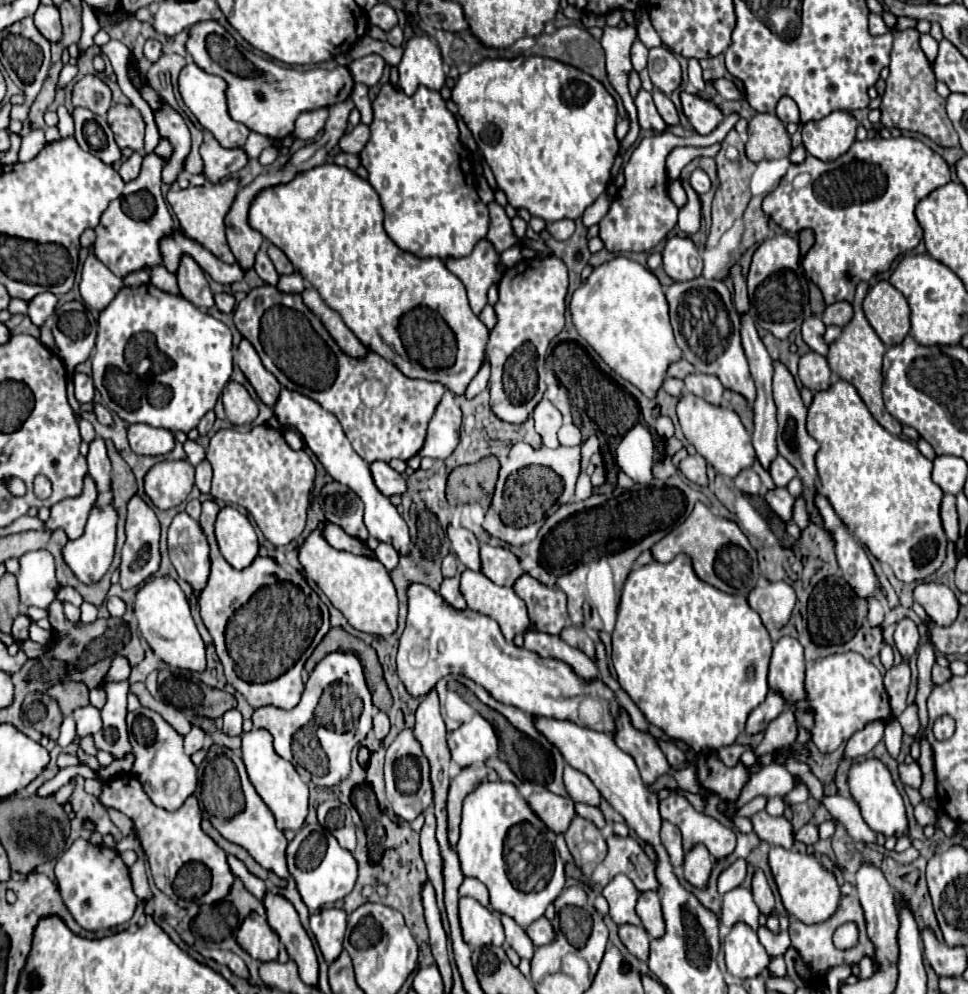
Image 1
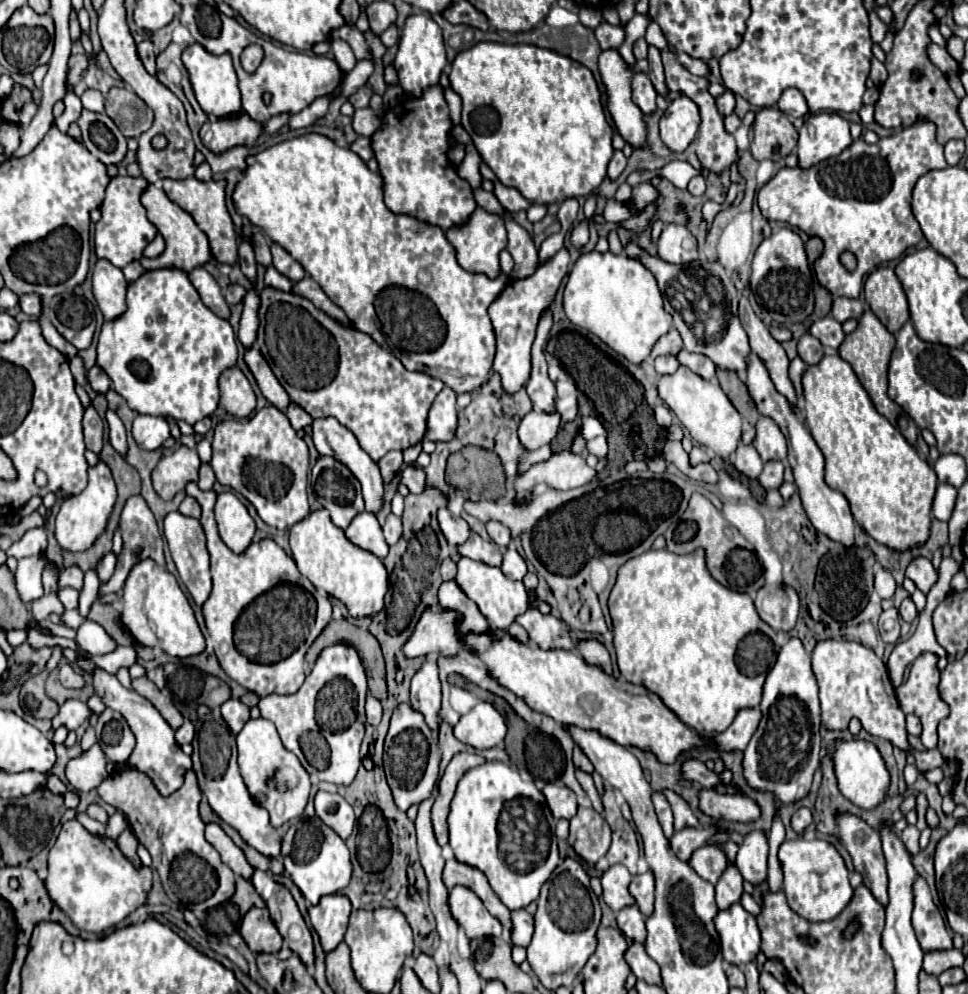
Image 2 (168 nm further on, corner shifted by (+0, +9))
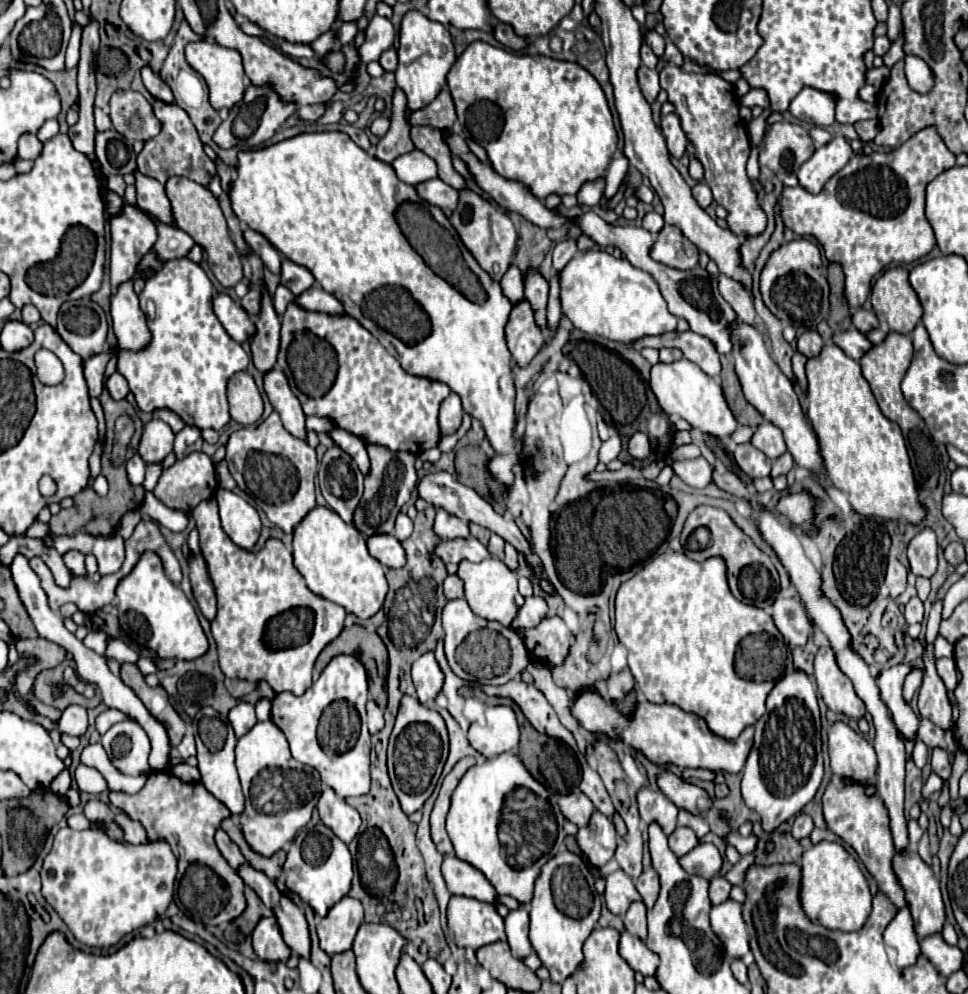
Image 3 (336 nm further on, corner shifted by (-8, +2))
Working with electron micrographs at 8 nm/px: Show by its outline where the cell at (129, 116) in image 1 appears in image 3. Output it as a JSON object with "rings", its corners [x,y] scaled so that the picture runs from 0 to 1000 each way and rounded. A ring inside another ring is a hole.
{"rings":[[[119,92],[113,108],[119,132],[135,142],[152,142],[166,132],[166,124],[158,114],[156,104],[142,92]]]}

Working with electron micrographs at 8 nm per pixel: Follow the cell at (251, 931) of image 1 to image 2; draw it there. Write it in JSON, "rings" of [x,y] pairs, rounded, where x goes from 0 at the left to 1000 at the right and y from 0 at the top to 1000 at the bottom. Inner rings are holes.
{"rings":[[[259,913],[249,928],[249,942],[261,958],[288,958],[290,956],[290,940],[278,924],[276,913]]]}

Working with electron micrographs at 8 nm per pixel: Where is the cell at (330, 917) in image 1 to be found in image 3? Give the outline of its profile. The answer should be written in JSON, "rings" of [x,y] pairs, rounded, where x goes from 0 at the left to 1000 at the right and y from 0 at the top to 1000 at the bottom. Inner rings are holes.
{"rings":[[[354,902],[346,908],[338,923],[327,929],[330,951],[338,961],[354,959],[363,955],[367,939],[375,929],[375,910],[365,902]]]}

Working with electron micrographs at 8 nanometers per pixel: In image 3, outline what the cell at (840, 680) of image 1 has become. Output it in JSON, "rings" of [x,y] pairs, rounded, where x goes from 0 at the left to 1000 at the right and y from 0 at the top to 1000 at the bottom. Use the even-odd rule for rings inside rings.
{"rings":[[[856,649],[844,655],[840,669],[842,669],[840,679],[844,685],[844,693],[852,709],[863,717],[871,717],[879,723],[889,723],[894,719],[892,705],[883,701],[883,693],[879,693],[879,685],[875,685],[875,681],[867,677],[867,671],[863,669],[863,661],[858,661]]]}

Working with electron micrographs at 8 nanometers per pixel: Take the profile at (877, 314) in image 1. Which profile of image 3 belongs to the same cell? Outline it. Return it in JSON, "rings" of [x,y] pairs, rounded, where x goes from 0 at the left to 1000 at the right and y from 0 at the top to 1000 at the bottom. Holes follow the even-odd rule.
{"rings":[[[923,269],[923,271],[916,271],[906,283],[904,283],[904,289],[900,293],[900,305],[902,305],[902,313],[906,315],[906,319],[918,327],[920,333],[927,333],[927,335],[941,335],[945,331],[945,327],[949,325],[951,317],[954,317],[954,309],[951,309],[951,303],[945,295],[945,291],[941,289],[939,285],[939,273],[933,271],[933,269]]]}

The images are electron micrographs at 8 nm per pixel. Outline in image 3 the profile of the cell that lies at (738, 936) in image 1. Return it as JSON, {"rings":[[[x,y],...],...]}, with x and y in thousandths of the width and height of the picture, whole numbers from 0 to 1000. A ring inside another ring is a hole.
{"rings":[[[751,904],[743,910],[737,910],[732,925],[739,941],[745,945],[753,963],[768,963],[774,957],[772,933],[765,923],[765,910],[761,906]]]}

